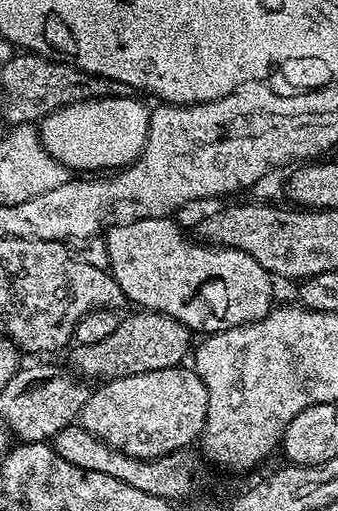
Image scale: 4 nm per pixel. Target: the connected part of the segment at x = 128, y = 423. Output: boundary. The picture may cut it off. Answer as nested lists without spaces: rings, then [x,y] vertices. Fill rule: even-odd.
[[[184,365],[172,366],[171,368],[163,368],[159,372],[143,372],[139,376],[110,378],[102,381],[98,386],[101,387],[98,390],[94,389],[90,393],[87,404],[83,404],[79,424],[83,428],[87,428],[87,432],[91,432],[91,436],[99,436],[99,440],[103,440],[103,444],[111,444],[111,448],[122,450],[127,456],[135,458],[158,458],[159,456],[167,456],[176,450],[184,450],[192,447],[200,439],[201,429],[207,420],[207,388],[203,388],[203,380],[199,380],[199,376],[191,368],[186,368]]]

